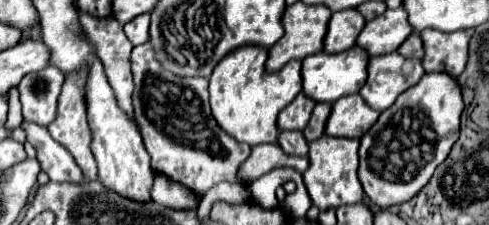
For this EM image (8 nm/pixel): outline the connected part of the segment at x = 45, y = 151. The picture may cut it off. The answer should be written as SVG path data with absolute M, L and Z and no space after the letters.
M23 122L23 128L27 132L27 140L37 148L37 160L43 172L47 172L49 180L73 182L73 184L83 184L87 180L77 162L73 160L71 152L59 142L55 142L49 136L47 128L29 122Z

